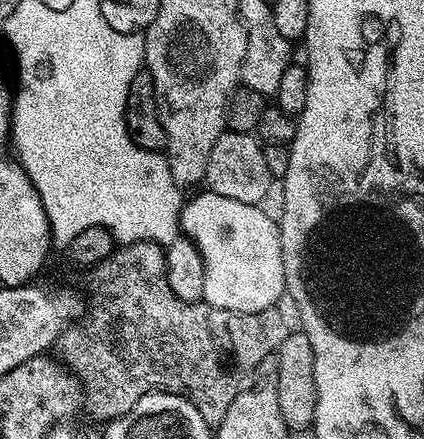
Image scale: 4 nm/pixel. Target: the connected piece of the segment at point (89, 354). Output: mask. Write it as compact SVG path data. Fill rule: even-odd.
M141 240L139 244L127 244L119 247L109 258L97 265L92 274L99 280L98 289L94 292L94 301L91 304L89 301L82 319L78 323L70 325L62 333L56 345L56 354L81 384L84 400L88 405L88 412L90 408L91 414L96 419L102 420L101 422L109 422L128 414L128 410L132 410L134 403L141 396L147 396L149 392L175 392L177 396L184 396L191 400L200 409L202 417L206 421L220 421L224 418L224 414L228 414L228 406L232 402L232 398L236 398L238 389L243 387L244 381L253 373L254 368L260 366L260 362L264 362L264 358L275 355L284 342L284 338L288 338L292 331L289 318L281 312L281 307L278 306L268 310L256 310L255 312L233 312L232 310L214 308L205 302L189 304L183 300L178 300L176 294L172 294L172 290L166 281L166 253L163 245L154 244L151 240ZM106 388L110 391L110 396L102 396L105 394Z

